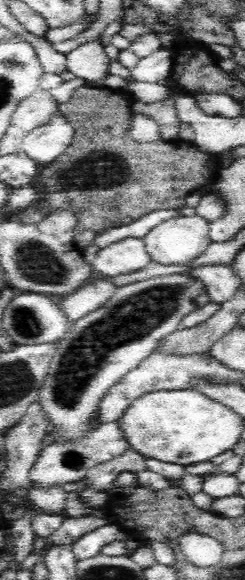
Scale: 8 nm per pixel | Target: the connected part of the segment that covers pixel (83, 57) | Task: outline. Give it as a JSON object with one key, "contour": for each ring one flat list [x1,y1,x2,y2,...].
{"contour":[[99,39,98,41,90,41,90,43,78,46,68,53,66,58,67,70,78,75,78,77,84,81,84,86,86,87,104,88,104,79,106,79,108,75,113,75,111,71,113,60,108,57,105,45,100,43]]}

